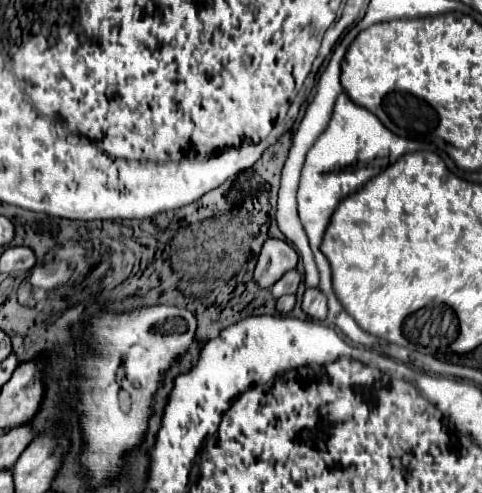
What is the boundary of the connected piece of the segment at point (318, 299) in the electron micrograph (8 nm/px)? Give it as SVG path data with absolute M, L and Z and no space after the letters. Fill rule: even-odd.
M306 289L304 299L302 299L302 311L314 321L324 321L328 313L324 293L320 289Z

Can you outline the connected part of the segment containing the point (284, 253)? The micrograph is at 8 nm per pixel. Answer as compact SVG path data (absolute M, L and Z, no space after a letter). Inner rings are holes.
M268 239L262 245L256 269L254 269L254 281L262 289L270 289L278 277L282 277L286 271L294 269L298 263L298 253L292 245L280 239Z

